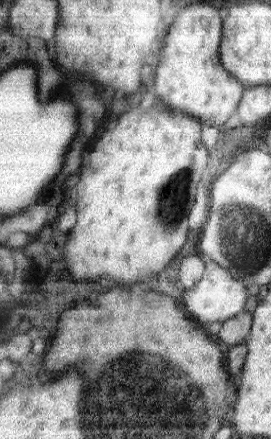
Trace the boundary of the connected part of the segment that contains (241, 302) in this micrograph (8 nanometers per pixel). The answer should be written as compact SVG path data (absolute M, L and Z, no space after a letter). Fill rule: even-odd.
M208 258L207 271L204 280L196 288L188 288L184 291L186 306L195 318L205 324L216 321L226 322L248 308L250 300L250 285L241 281L231 270L223 267L218 261Z

